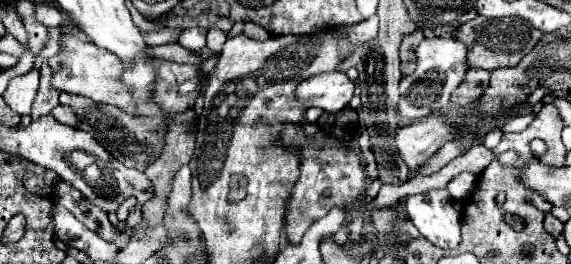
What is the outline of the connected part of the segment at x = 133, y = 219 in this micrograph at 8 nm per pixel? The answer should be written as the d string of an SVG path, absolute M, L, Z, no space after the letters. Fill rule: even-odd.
M134 207L129 210L129 215L125 221L123 221L124 228L126 229L115 229L119 234L130 234L135 226L142 221L143 214L141 210L137 210Z

